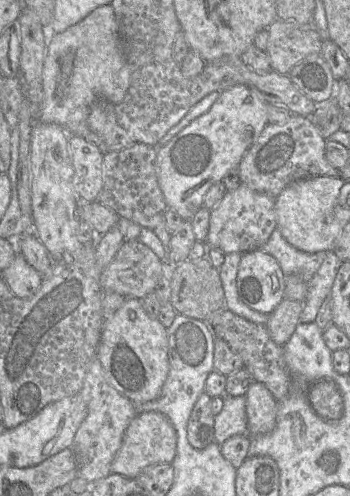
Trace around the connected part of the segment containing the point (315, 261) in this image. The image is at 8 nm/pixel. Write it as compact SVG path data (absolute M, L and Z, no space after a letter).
M278 228L260 249L278 261L284 280L285 276L297 274L306 282L312 279L327 255L327 251L306 253L296 249L285 240Z

